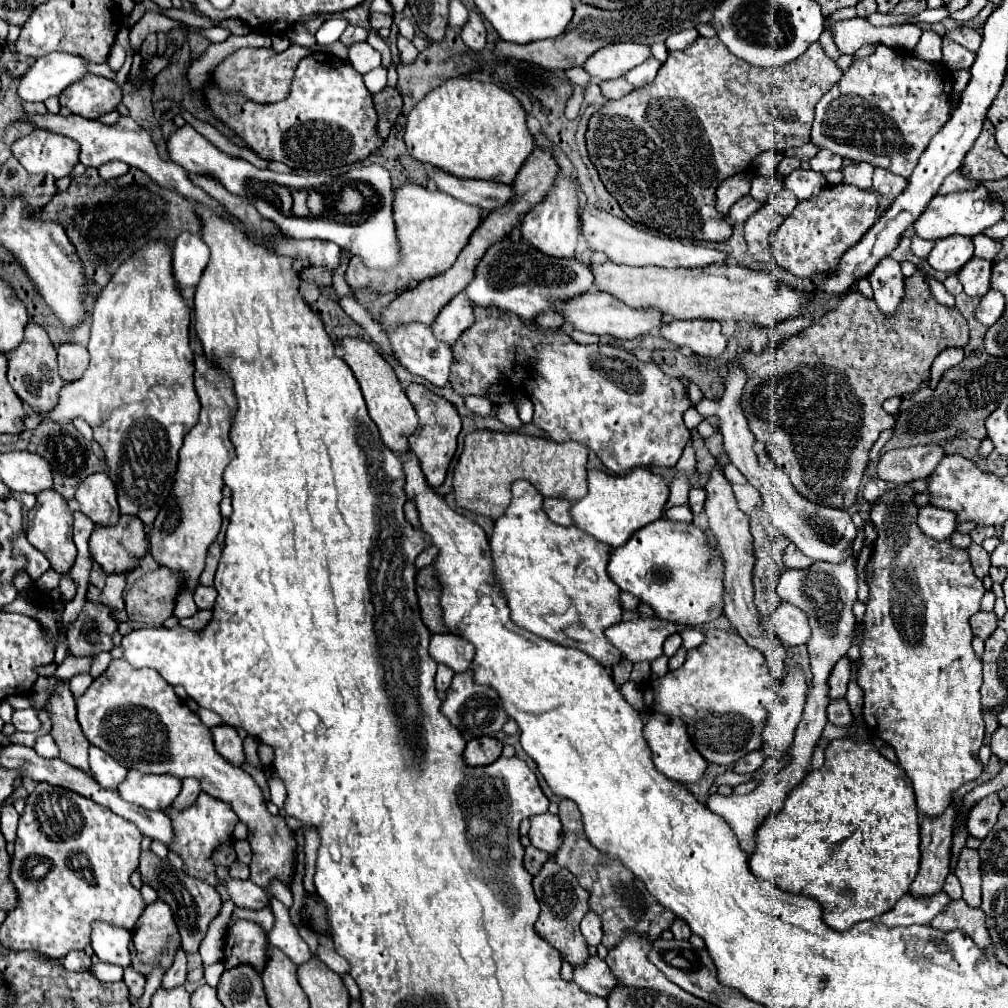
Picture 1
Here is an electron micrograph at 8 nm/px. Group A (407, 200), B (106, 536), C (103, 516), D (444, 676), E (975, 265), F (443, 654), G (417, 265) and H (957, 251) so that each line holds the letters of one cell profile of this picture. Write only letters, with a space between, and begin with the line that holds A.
A G
B
C
D
E
F
H

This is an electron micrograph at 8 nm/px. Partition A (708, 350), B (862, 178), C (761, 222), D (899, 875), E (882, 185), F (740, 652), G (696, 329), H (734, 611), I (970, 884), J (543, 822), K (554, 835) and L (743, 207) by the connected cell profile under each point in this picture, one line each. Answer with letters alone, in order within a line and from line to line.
A G
B
C
D
E
F
H
I
J K
L

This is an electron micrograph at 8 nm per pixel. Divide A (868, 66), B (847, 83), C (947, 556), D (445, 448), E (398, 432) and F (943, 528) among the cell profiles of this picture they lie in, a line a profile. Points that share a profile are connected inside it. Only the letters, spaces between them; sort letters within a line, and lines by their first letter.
A B
C
D
E
F

